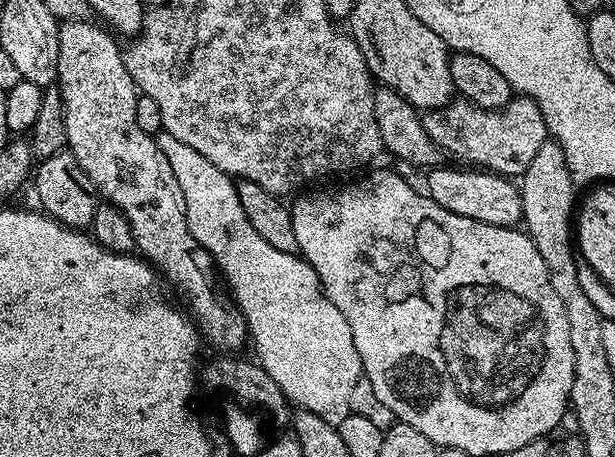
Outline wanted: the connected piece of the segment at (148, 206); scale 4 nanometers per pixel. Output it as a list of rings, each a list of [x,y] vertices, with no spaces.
[[[93,19],[60,22],[59,67],[55,85],[61,91],[65,108],[68,152],[73,153],[75,159],[79,159],[79,167],[87,171],[87,179],[95,183],[98,194],[108,204],[123,211],[123,215],[127,215],[136,252],[148,261],[166,282],[169,280],[181,292],[186,305],[184,308],[196,322],[197,332],[202,338],[208,344],[210,341],[215,348],[221,349],[217,351],[241,351],[237,349],[243,348],[244,345],[246,348],[250,340],[249,325],[232,296],[224,288],[217,289],[218,274],[215,272],[213,255],[194,239],[187,227],[183,191],[179,191],[179,179],[175,179],[175,171],[171,171],[167,155],[159,151],[156,136],[147,131],[139,131],[139,123],[135,123],[135,103],[139,90],[127,71],[122,46],[117,46],[116,40],[118,41],[118,38],[108,28],[102,27]]]

